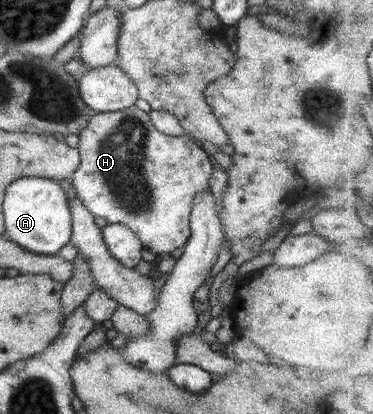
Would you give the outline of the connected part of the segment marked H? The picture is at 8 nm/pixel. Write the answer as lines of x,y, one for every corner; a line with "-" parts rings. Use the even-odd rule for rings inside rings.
130,105
130,107
120,109
116,112
96,113
96,115
86,123
86,126
79,132
77,137
78,147
76,147
76,149
78,150
80,161
78,167
70,175
70,182
72,188
74,188
74,191
77,193
77,198
84,204
84,208
86,208
93,217
103,217
108,224
126,225
126,227
138,237
141,246
143,248
146,247
150,253
155,253
155,255
171,253
174,249
183,247
186,243
186,239
188,239
190,235
188,217
190,217
190,209
192,209
192,199
194,199
198,193
209,191
210,189
208,179
210,179
212,169
216,167
211,159
211,155
206,154
198,142
192,140
185,134
173,139
166,134
160,133
150,124
149,116
140,111
135,105

